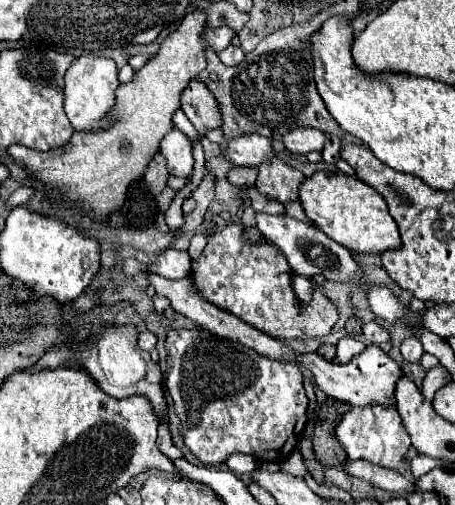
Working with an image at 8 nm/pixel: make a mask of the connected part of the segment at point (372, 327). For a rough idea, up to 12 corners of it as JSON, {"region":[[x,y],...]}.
{"region":[[369,322],[363,326],[365,344],[385,344],[387,330]]}

